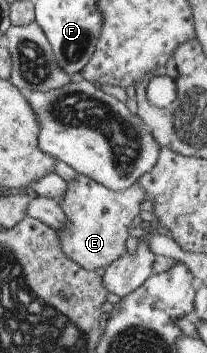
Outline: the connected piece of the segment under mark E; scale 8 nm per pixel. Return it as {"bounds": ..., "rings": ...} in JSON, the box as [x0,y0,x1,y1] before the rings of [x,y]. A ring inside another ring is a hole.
{"bounds":[54,173,144,270],"rings":[[[76,173],[66,184],[64,196],[58,203],[65,221],[61,229],[54,230],[61,254],[82,269],[105,270],[125,254],[126,239],[129,238],[130,228],[138,222],[140,204],[144,199],[144,192],[136,182],[129,188],[112,191]]]}

